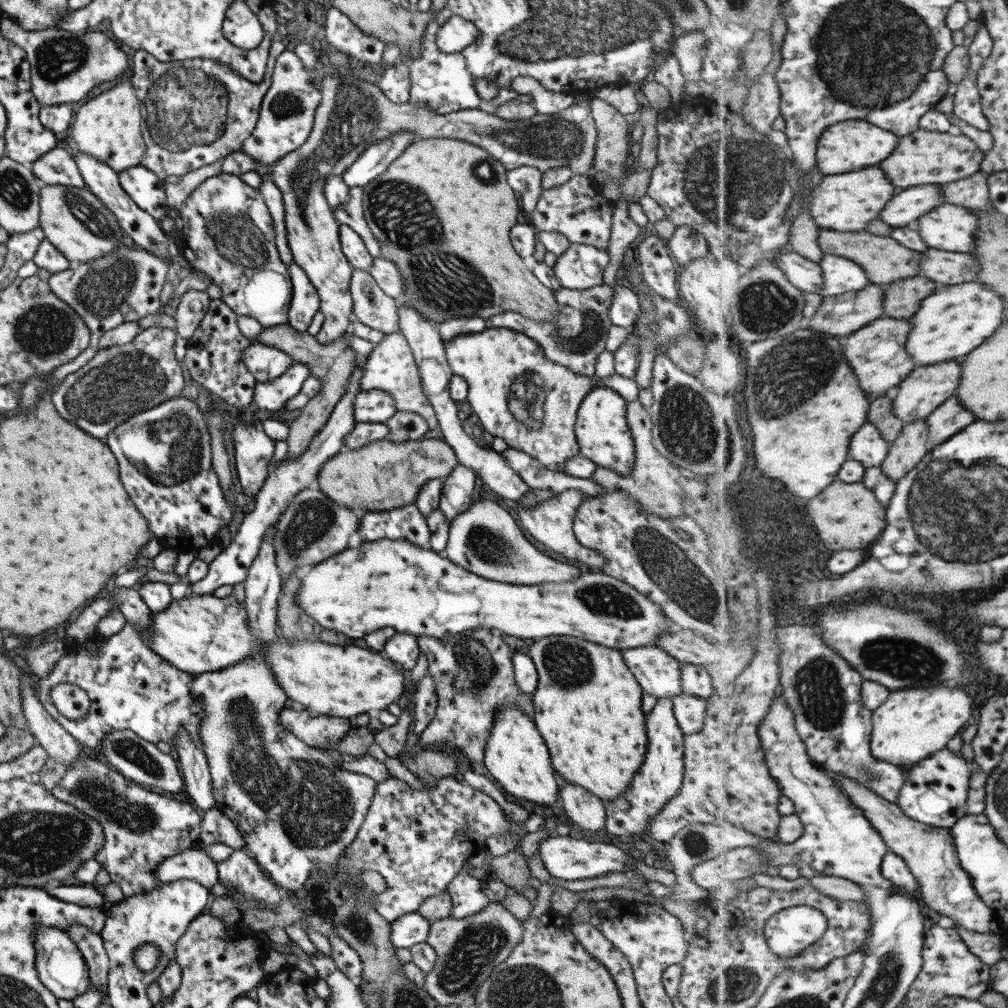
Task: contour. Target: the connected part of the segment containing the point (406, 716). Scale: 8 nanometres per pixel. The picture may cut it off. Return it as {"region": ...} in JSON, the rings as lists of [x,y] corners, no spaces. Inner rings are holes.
{"region":[[[404,708],[402,714],[397,718],[397,723],[389,728],[383,728],[377,731],[374,736],[374,743],[376,743],[380,750],[385,752],[387,757],[399,756],[401,752],[409,748],[407,733],[409,732],[409,724],[411,722],[411,710]]]}

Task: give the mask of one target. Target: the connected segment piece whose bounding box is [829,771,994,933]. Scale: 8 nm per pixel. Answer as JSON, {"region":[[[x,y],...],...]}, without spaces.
{"region":[[[829,771],[831,779],[836,786],[861,810],[873,826],[883,836],[888,851],[897,854],[915,875],[920,885],[919,892],[922,899],[931,910],[948,916],[954,924],[963,926],[971,931],[979,933],[991,933],[993,910],[985,904],[973,884],[973,878],[961,867],[960,854],[956,845],[956,838],[949,828],[941,826],[929,826],[923,822],[917,822],[897,803],[882,798],[877,792],[866,788],[853,778],[844,776],[837,771]]]}

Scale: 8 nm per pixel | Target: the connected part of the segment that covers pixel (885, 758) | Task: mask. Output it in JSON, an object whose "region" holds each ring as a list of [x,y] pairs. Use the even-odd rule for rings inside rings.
{"region":[[[947,686],[933,688],[913,688],[913,690],[897,690],[893,692],[883,706],[875,710],[872,733],[872,754],[882,762],[893,765],[914,766],[933,754],[947,749],[961,728],[971,720],[973,700],[965,690],[953,690]]]}

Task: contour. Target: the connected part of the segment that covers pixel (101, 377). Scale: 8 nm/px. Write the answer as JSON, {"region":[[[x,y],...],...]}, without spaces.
{"region":[[[151,326],[137,333],[131,342],[96,349],[95,355],[87,363],[80,366],[76,372],[67,374],[61,384],[53,389],[50,394],[53,408],[63,420],[75,424],[89,436],[103,440],[107,433],[130,416],[153,408],[173,396],[182,396],[184,382],[179,358],[174,354],[175,336],[173,329]]]}

